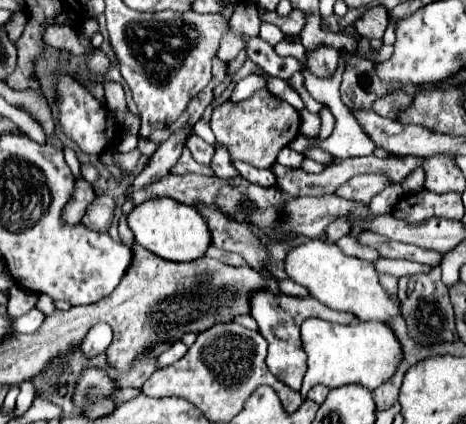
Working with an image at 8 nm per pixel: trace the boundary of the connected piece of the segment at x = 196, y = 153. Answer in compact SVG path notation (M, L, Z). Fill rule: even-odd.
M191 132L191 134L187 136L185 146L191 150L191 154L193 154L193 158L195 158L197 162L201 162L201 164L211 164L211 158L213 158L215 148L213 148L211 144L207 144L205 140L201 140L197 134Z

